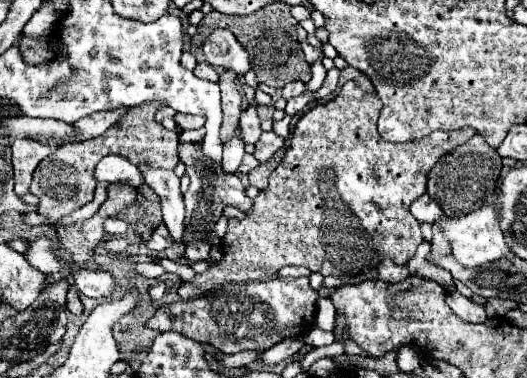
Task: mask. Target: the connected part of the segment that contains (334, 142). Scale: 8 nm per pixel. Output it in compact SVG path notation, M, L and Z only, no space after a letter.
M349 80L333 100L303 114L291 132L291 144L285 150L283 160L269 176L269 186L259 192L253 208L245 212L245 220L229 218L227 234L221 240L223 258L207 272L197 274L191 282L183 282L179 296L189 300L199 298L225 282L265 280L277 274L277 270L283 266L305 266L323 276L351 278L377 268L377 264L381 264L385 258L393 260L395 264L407 264L423 240L419 222L409 212L409 204L425 192L427 174L433 164L437 164L437 160L449 150L465 144L477 132L473 132L473 128L451 132L437 130L419 142L391 144L377 132L379 110L379 96L363 92Z

